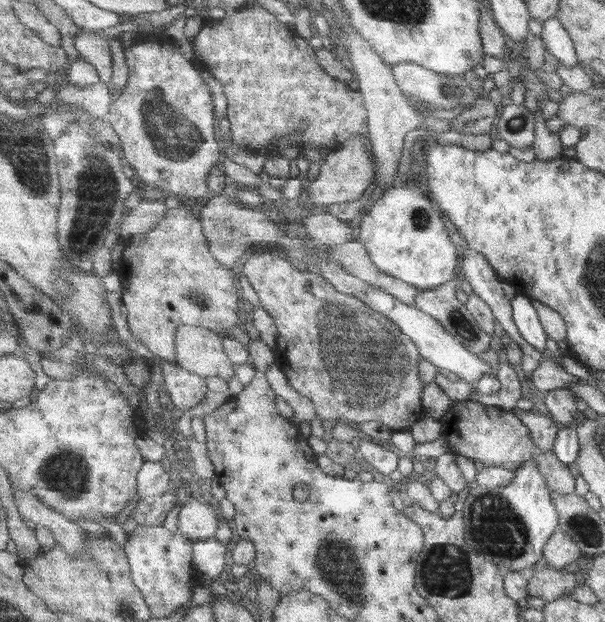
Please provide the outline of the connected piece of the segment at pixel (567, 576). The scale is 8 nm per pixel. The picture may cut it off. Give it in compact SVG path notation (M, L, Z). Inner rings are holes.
M544 561L531 566L531 568L535 569L535 572L526 581L527 595L541 598L545 603L558 598L570 597L573 587L580 580L575 573L551 568Z

